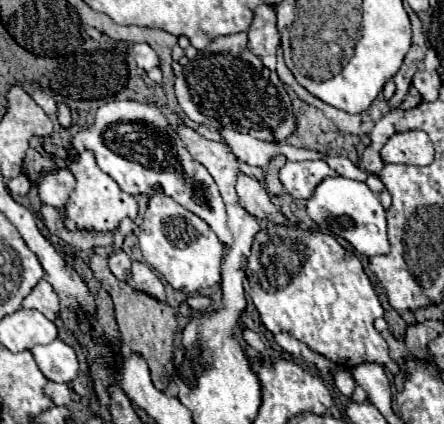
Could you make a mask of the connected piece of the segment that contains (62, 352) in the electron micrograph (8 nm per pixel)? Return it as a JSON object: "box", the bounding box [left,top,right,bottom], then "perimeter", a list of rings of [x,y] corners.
{"box":[32,339,80,383],"perimeter":[[[54,339],[48,345],[36,345],[32,349],[34,359],[40,371],[56,383],[70,383],[76,379],[80,365],[72,345],[64,343],[62,339]]]}

